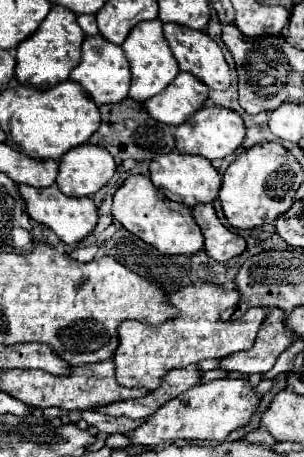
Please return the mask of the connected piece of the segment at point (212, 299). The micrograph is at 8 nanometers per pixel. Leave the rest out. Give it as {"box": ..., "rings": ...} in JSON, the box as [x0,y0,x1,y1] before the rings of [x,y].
{"box":[113,284,265,388],"rings":[[[215,284],[187,286],[169,296],[169,304],[179,310],[177,318],[167,320],[163,326],[145,326],[143,322],[121,322],[119,324],[119,346],[113,354],[115,376],[121,386],[127,388],[157,388],[161,378],[171,368],[185,368],[189,364],[197,364],[207,358],[221,358],[233,352],[249,350],[255,342],[259,324],[265,320],[265,312],[261,308],[251,308],[239,320],[223,322],[221,312],[239,302],[239,292],[225,292]]]}

